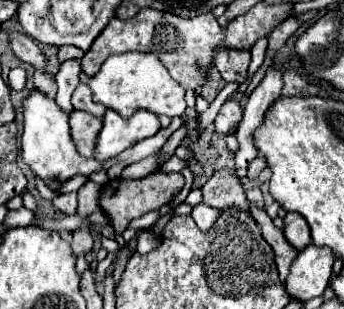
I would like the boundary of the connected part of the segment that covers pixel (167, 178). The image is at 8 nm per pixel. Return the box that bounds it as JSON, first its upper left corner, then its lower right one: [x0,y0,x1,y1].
[99,171,185,235]

